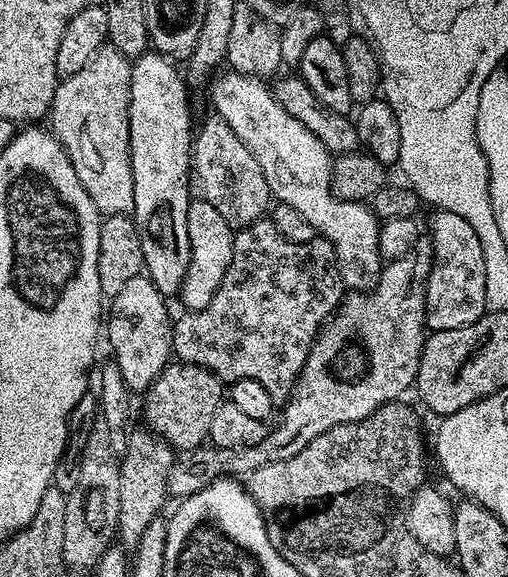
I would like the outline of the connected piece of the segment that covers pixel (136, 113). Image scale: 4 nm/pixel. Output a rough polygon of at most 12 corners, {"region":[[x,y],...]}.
{"region":[[154,49],[131,65],[133,220],[146,274],[191,264],[191,99]]}

